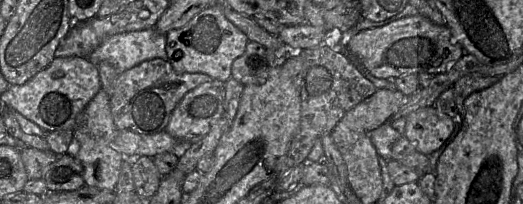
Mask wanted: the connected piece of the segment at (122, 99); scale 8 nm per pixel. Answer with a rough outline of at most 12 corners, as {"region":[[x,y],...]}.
{"region":[[154,58],[120,73],[118,130],[164,130],[186,93],[213,83]]}

